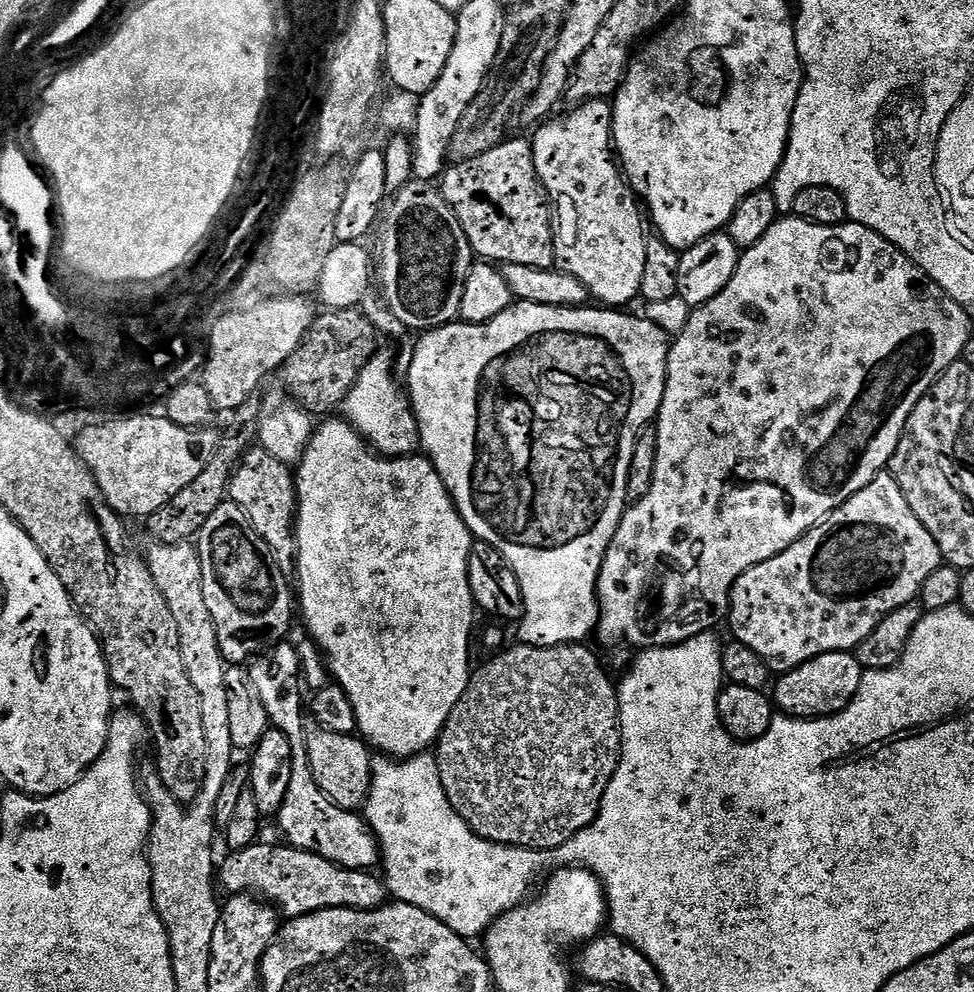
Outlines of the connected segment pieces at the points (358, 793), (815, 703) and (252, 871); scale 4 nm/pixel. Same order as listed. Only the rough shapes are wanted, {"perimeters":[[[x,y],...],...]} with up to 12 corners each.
{"perimeters":[[[308,718],[306,754],[318,790],[347,812],[363,809],[373,753]],[[827,652],[783,673],[774,704],[795,720],[833,716],[864,667]],[[257,842],[219,865],[228,894],[288,918],[369,912],[390,893],[371,871]]]}

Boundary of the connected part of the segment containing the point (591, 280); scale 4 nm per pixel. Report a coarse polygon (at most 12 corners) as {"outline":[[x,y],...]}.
{"outline":[[611,103],[535,129],[556,264],[604,306],[640,296],[645,217]]}

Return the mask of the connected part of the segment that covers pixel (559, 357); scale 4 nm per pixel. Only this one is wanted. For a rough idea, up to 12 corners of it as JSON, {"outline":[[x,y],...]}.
{"outline":[[604,306],[433,328],[406,392],[519,643],[597,631],[670,338]]}

